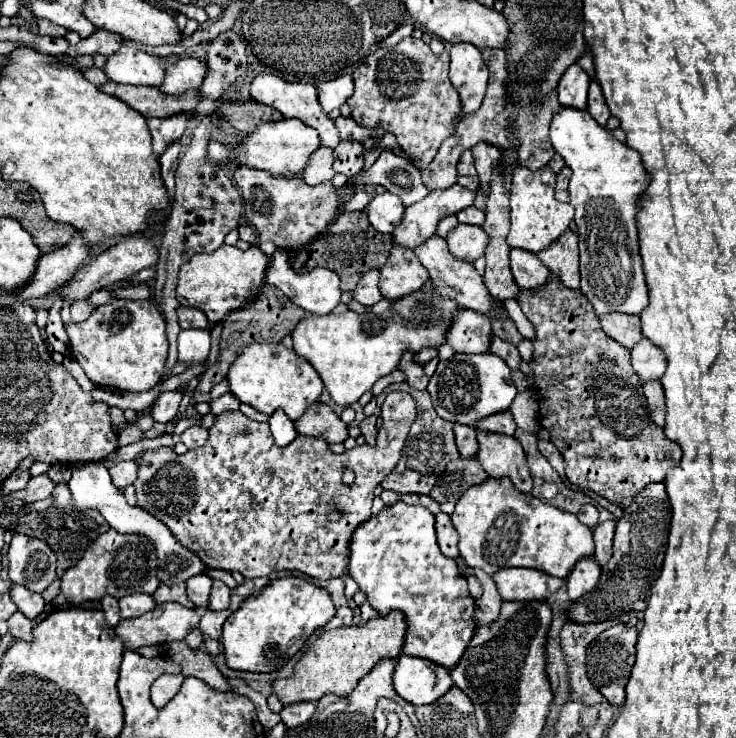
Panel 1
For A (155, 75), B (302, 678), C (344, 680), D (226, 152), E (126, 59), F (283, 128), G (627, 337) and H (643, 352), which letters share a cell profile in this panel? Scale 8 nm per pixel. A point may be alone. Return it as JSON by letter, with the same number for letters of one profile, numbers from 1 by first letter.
{"A":1,"B":2,"C":2,"D":3,"E":1,"F":3,"G":4,"H":5}

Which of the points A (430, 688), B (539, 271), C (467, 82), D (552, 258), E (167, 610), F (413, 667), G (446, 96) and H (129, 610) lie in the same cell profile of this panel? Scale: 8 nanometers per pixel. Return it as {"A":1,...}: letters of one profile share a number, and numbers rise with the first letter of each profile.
{"A":1,"B":2,"C":3,"D":4,"E":5,"F":1,"G":6,"H":7}

